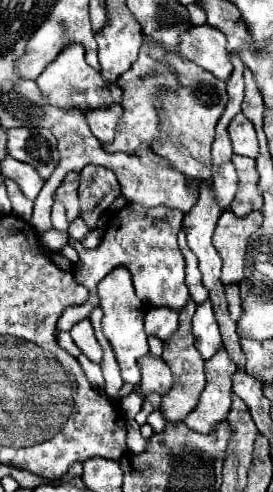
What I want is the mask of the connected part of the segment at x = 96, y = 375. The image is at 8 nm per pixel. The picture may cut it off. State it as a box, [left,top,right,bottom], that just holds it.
[77,354,105,390]

